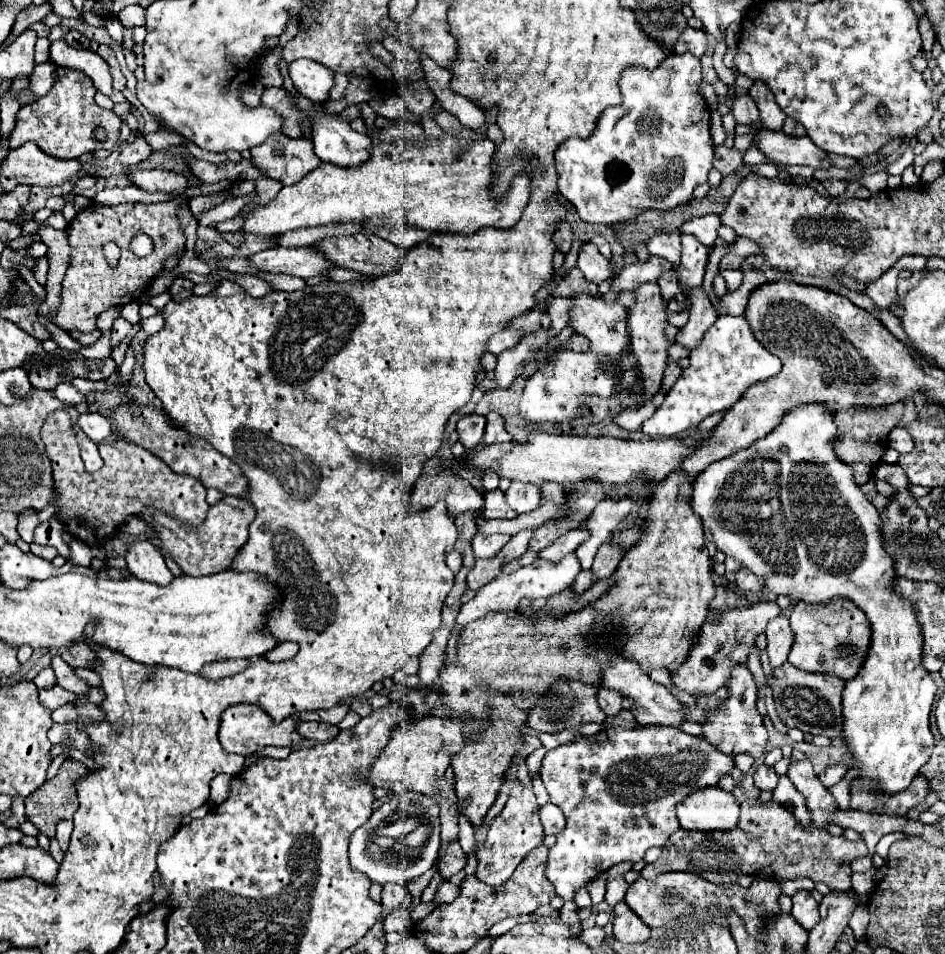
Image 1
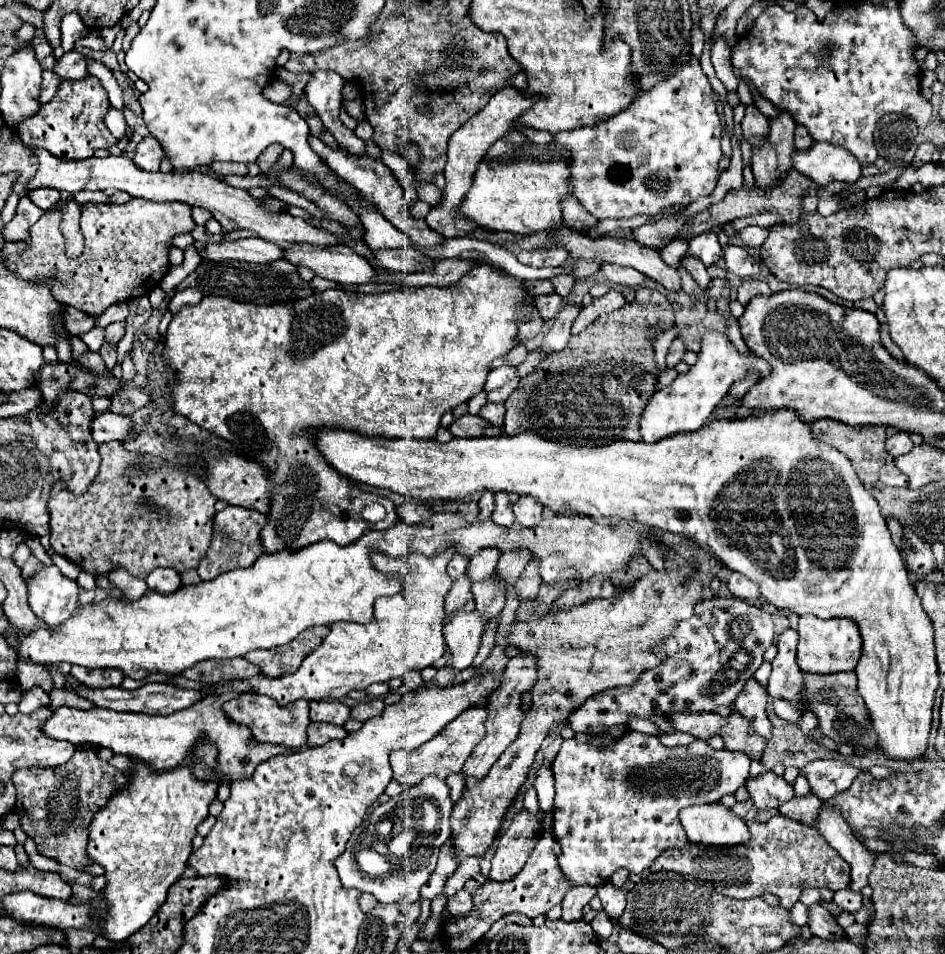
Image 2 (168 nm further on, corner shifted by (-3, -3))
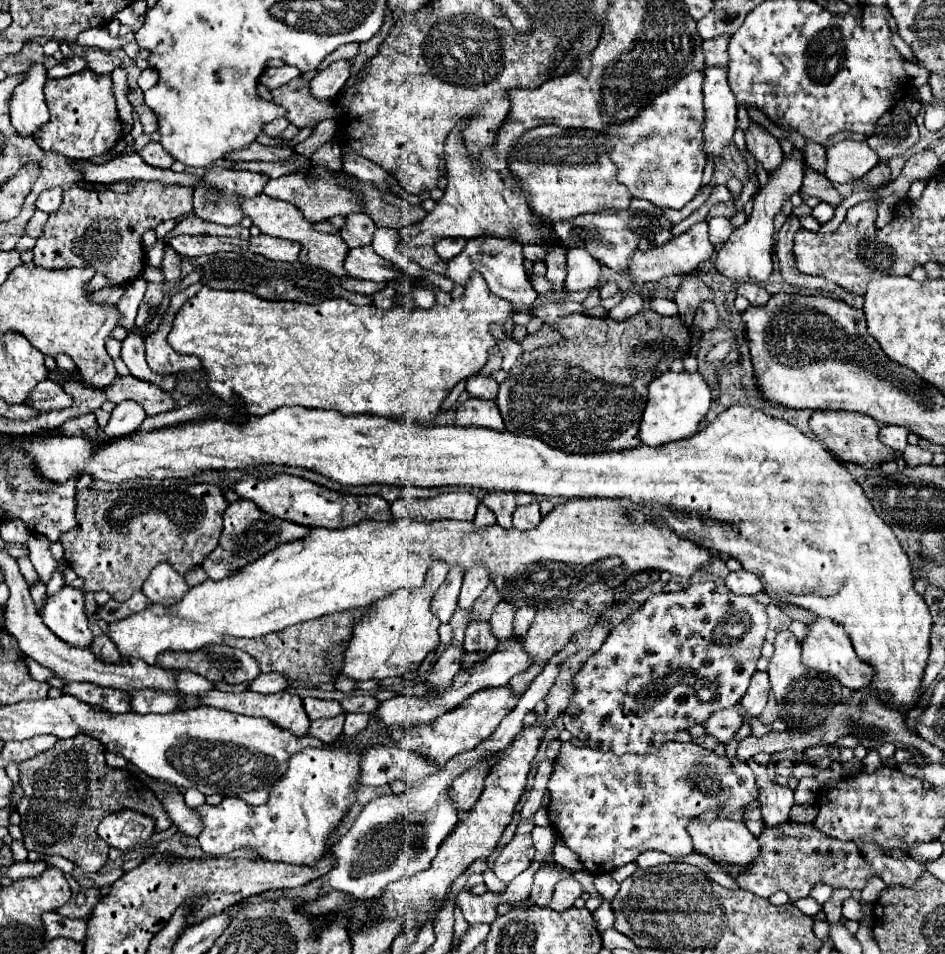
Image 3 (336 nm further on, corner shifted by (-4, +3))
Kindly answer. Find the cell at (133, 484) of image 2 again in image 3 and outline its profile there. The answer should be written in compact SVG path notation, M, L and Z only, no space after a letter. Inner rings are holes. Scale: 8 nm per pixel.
M186 484L186 486L182 486L180 490L174 490L174 488L150 488L150 490L140 490L140 492L138 492L138 490L128 490L128 492L124 492L124 490L120 490L120 492L98 492L98 490L84 488L84 490L80 490L80 492L76 494L76 520L78 520L78 526L72 528L70 532L62 534L62 538L60 538L60 542L62 542L62 546L64 546L64 560L66 560L68 566L84 580L84 586L80 588L84 594L94 592L94 590L106 590L116 602L124 602L124 600L128 600L134 592L142 590L142 584L144 584L144 580L148 578L150 570L152 570L156 564L160 564L160 562L168 562L168 564L170 564L176 572L180 572L182 576L184 576L186 572L190 572L192 568L200 566L200 564L204 562L204 558L218 546L218 538L220 538L220 532L222 532L222 514L224 514L226 508L228 508L228 502L226 502L226 498L224 498L224 492L222 492L222 488L218 488L218 486L214 486L214 484Z

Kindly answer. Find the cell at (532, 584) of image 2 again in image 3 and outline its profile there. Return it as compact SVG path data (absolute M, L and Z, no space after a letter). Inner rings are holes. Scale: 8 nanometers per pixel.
M500 602L490 618L490 628L492 634L496 636L498 642L508 640L514 632L512 632L512 618L514 618L514 608L508 602Z

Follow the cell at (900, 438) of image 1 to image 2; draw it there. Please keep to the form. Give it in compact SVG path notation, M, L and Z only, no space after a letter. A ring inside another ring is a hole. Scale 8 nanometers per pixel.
M897 432L897 434L891 434L885 442L887 446L887 452L897 458L897 456L903 456L903 454L909 454L913 450L913 442L909 438L907 432Z

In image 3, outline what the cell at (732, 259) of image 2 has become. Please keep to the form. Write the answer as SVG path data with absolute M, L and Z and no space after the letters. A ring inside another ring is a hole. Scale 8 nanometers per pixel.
M794 150L790 158L784 158L784 164L770 174L768 186L760 188L760 194L754 198L754 210L744 226L736 228L730 240L718 248L714 268L732 282L754 282L764 284L772 274L772 252L774 252L774 216L780 212L786 194L794 194L800 190L804 178L804 160Z

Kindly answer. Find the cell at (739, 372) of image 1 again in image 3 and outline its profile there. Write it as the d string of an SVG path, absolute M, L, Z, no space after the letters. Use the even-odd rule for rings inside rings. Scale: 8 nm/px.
M666 372L660 378L652 380L648 402L642 414L642 422L640 422L642 444L656 448L668 442L694 436L698 432L698 424L704 420L710 408L710 402L712 402L712 390L698 372L692 372L692 374L690 372L680 372L680 374Z

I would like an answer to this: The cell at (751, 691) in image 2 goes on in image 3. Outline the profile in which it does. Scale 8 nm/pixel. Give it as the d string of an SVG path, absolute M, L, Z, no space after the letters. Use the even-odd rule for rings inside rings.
M756 672L752 676L752 682L750 682L746 694L740 700L742 708L752 716L760 716L760 712L764 710L764 706L768 702L768 692L770 692L768 672Z

